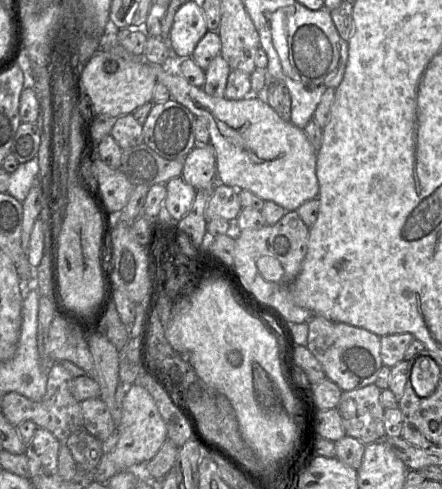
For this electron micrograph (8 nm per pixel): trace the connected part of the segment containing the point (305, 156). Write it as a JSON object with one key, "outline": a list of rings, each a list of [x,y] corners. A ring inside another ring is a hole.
{"outline":[[[174,67],[157,69],[157,81],[168,88],[172,100],[185,106],[196,118],[207,121],[210,144],[216,155],[217,182],[236,190],[248,190],[264,201],[280,205],[286,211],[297,211],[305,202],[318,198],[317,150],[309,142],[304,130],[281,119],[262,95],[249,95],[241,100],[214,97],[202,87],[190,84]]]}

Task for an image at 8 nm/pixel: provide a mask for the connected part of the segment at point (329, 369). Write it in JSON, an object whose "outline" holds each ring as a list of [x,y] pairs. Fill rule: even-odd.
{"outline":[[[313,315],[308,321],[307,348],[322,365],[326,378],[336,383],[342,391],[375,384],[383,366],[381,337],[364,328],[330,321],[319,315]]]}

